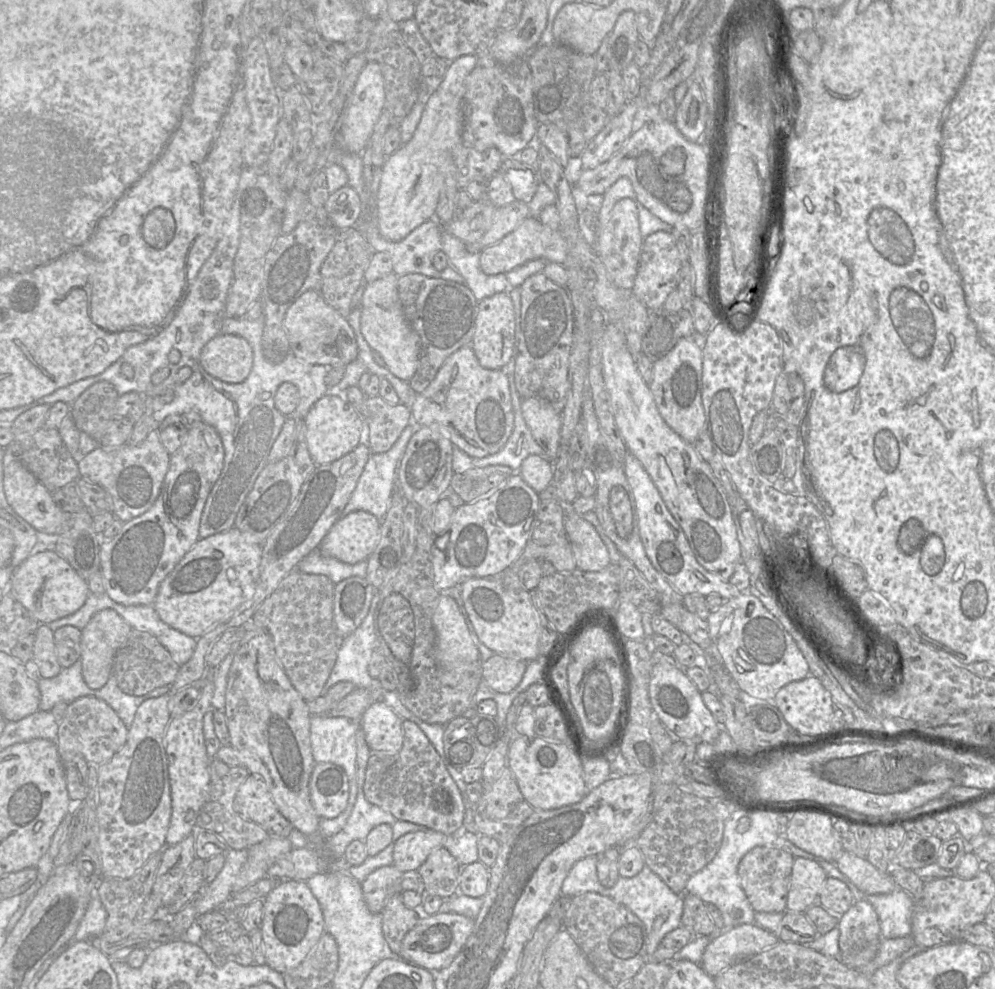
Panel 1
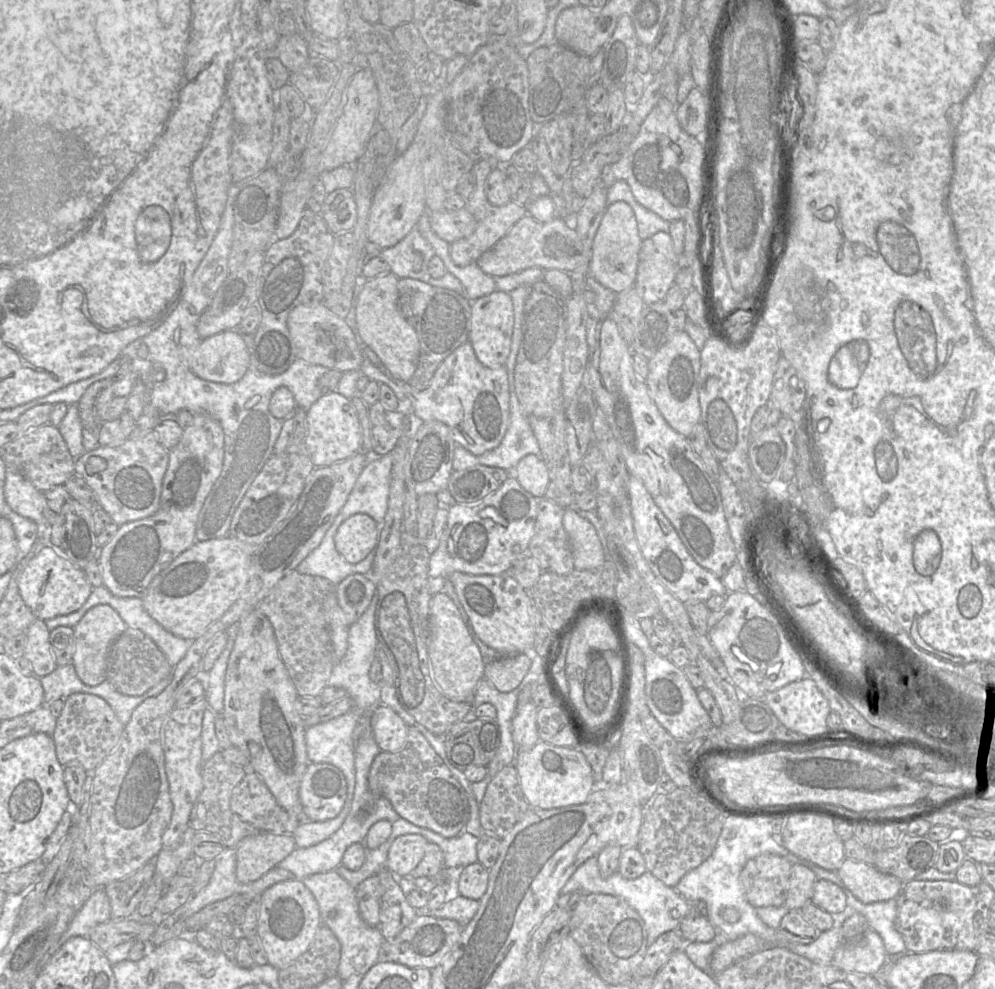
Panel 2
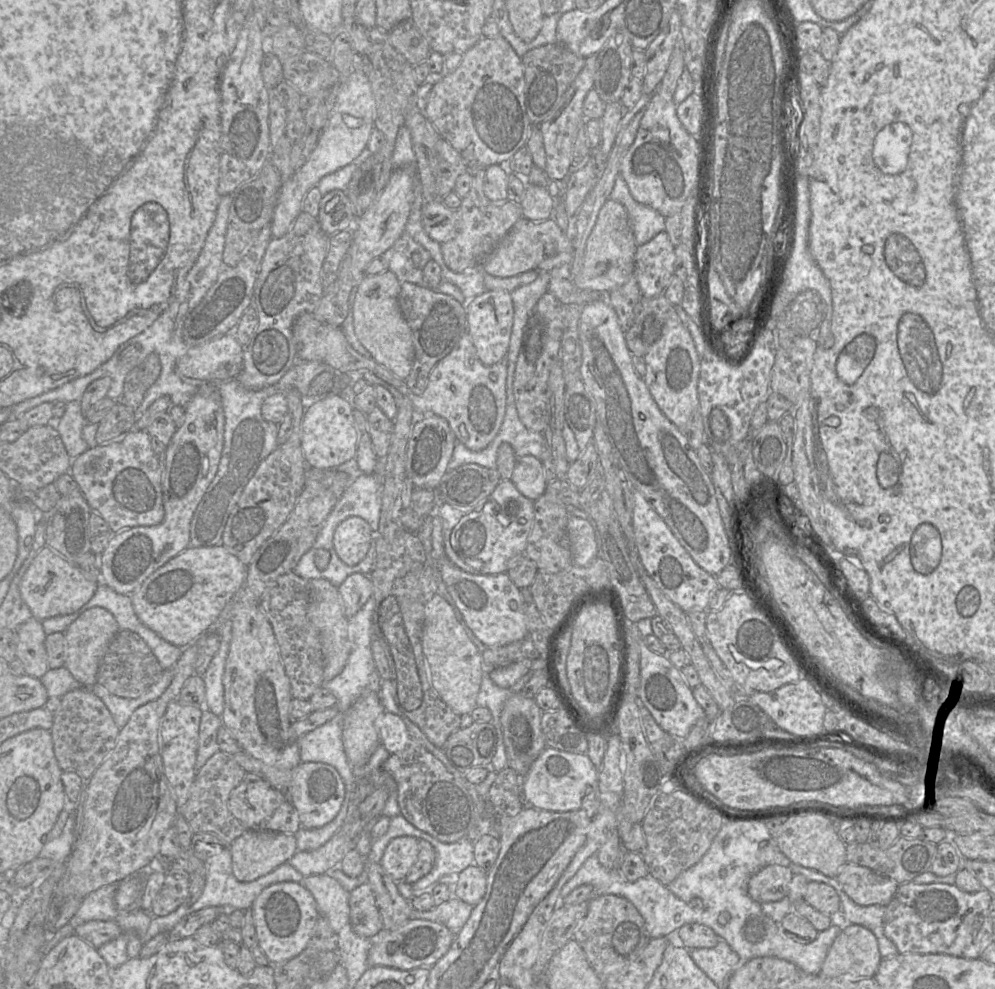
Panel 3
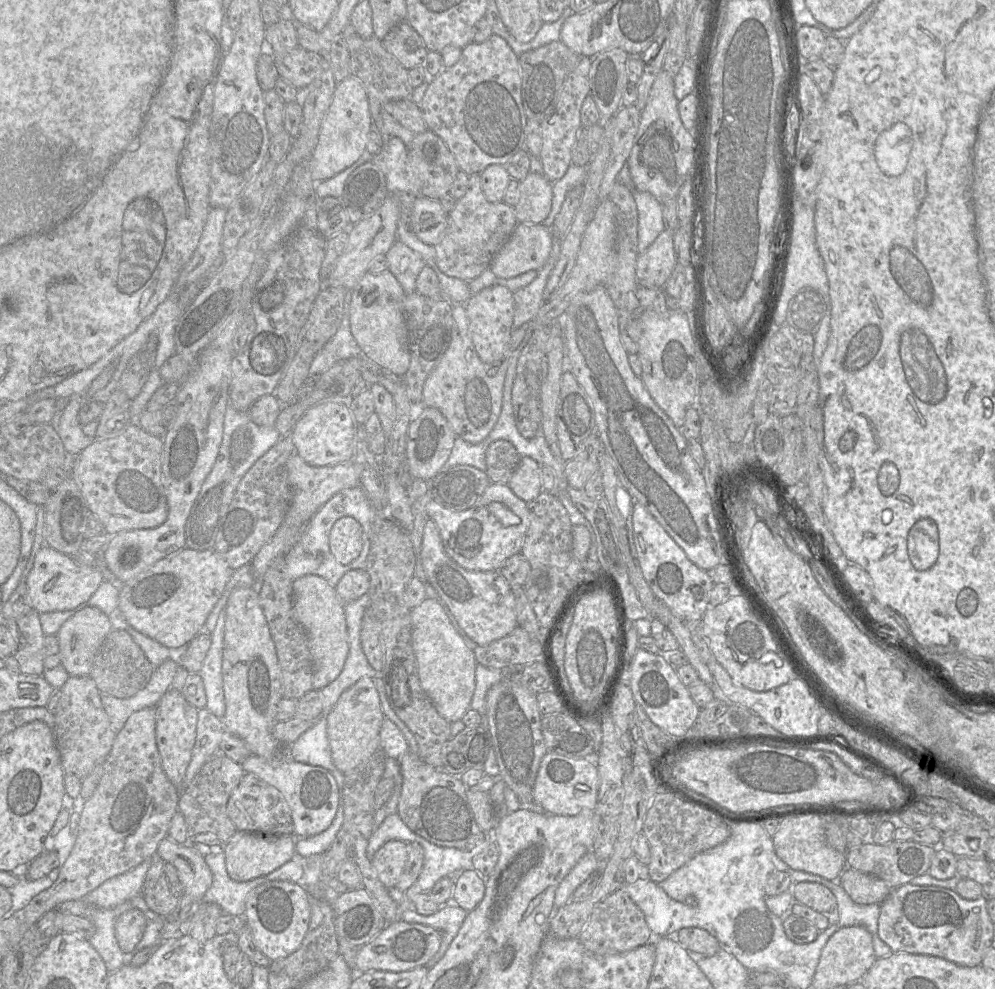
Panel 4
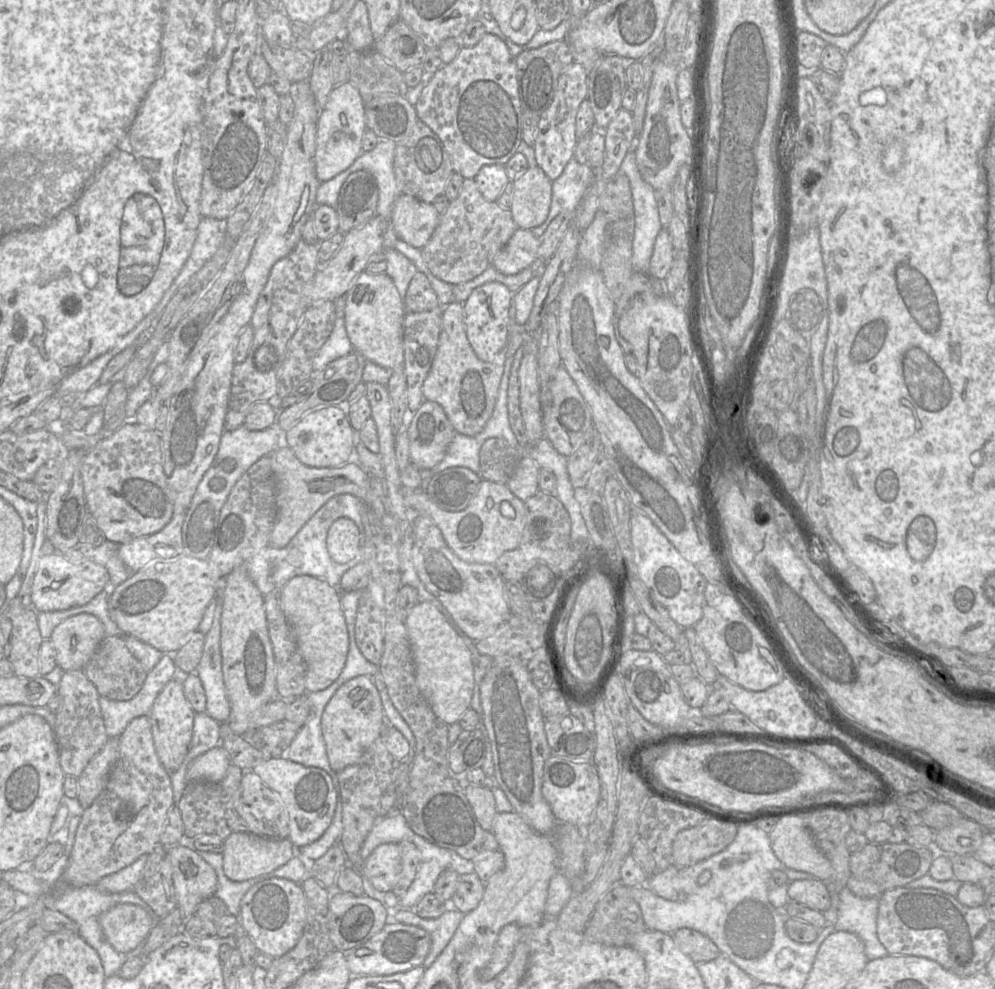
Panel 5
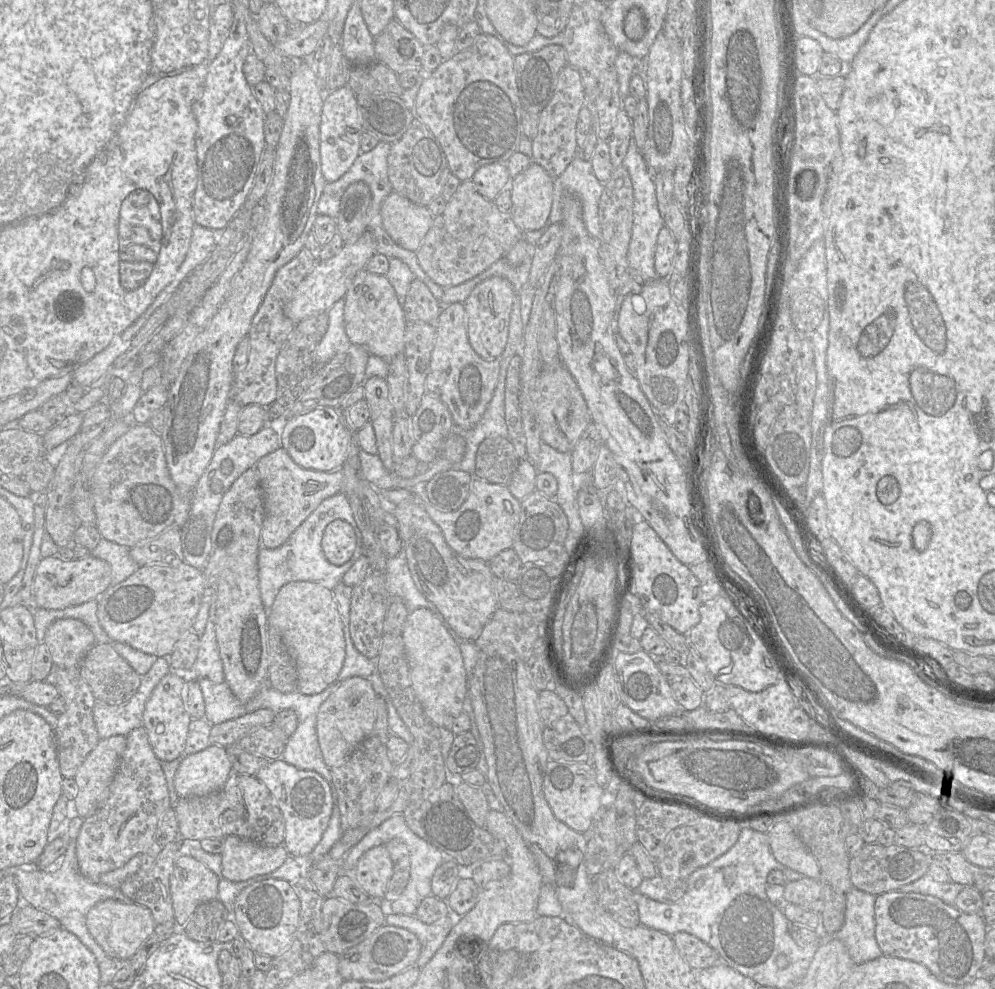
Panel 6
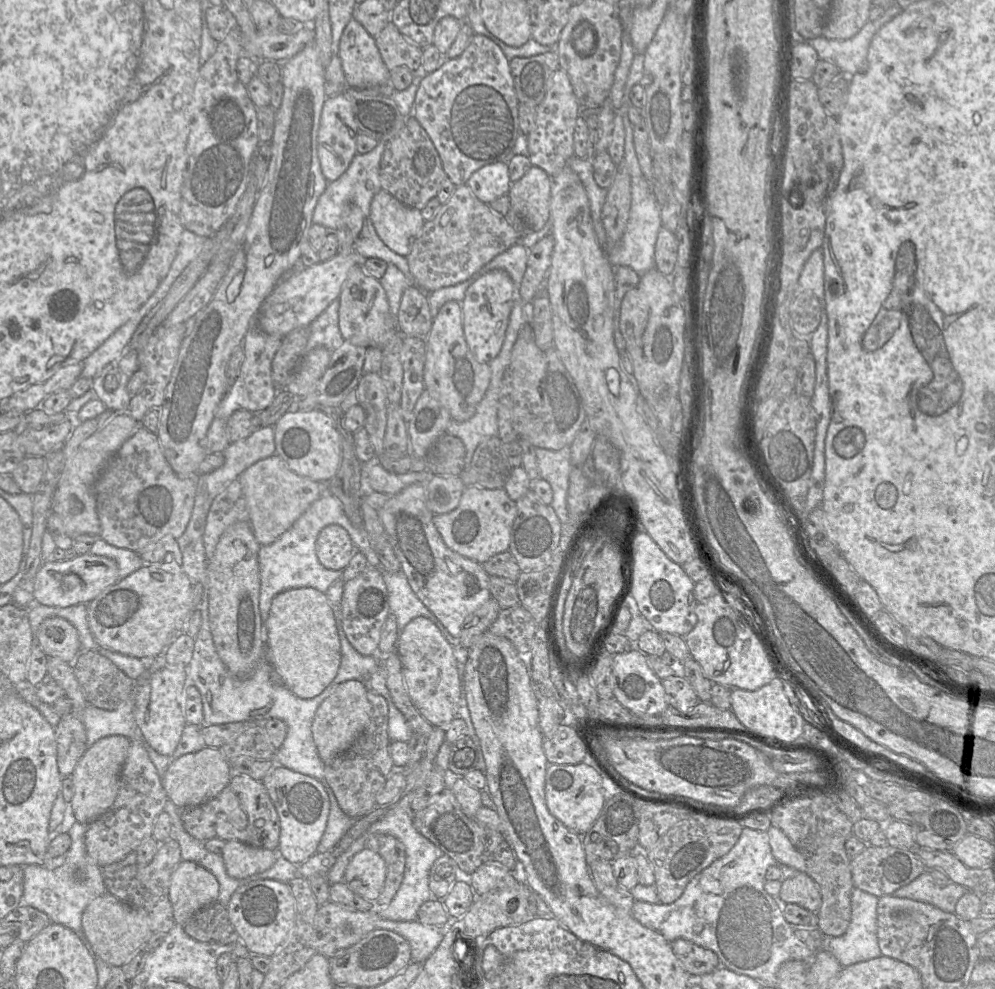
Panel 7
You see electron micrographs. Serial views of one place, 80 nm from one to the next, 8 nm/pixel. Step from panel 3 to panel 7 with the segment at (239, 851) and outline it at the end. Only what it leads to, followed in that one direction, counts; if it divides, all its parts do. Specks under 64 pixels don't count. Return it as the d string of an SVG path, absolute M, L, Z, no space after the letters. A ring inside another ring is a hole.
M231 840L225 842L221 856L227 874L242 879L271 868L278 852Z

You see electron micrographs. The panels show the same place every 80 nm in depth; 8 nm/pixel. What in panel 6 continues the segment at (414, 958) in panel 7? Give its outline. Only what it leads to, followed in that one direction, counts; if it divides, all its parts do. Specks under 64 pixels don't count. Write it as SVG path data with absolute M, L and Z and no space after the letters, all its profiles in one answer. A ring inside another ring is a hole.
M391 913L386 915L384 925L407 929L418 938L421 951L415 965L422 969L442 946L455 921L456 917L453 914L449 914L433 924L426 924L415 915Z

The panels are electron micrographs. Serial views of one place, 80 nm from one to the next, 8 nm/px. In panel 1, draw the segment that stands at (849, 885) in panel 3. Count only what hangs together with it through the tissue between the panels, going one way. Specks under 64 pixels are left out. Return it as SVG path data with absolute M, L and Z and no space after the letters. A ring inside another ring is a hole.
M843 851L835 864L859 890L868 895L888 894L896 888L894 879L888 873L880 872L866 857Z

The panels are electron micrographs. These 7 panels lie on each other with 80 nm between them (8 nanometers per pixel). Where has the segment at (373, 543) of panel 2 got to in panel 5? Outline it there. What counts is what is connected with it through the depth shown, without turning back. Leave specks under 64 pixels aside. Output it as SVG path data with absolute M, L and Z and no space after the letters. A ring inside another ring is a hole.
M342 517L332 523L326 538L326 547L332 560L346 564L356 556L360 546L361 535L351 519Z

